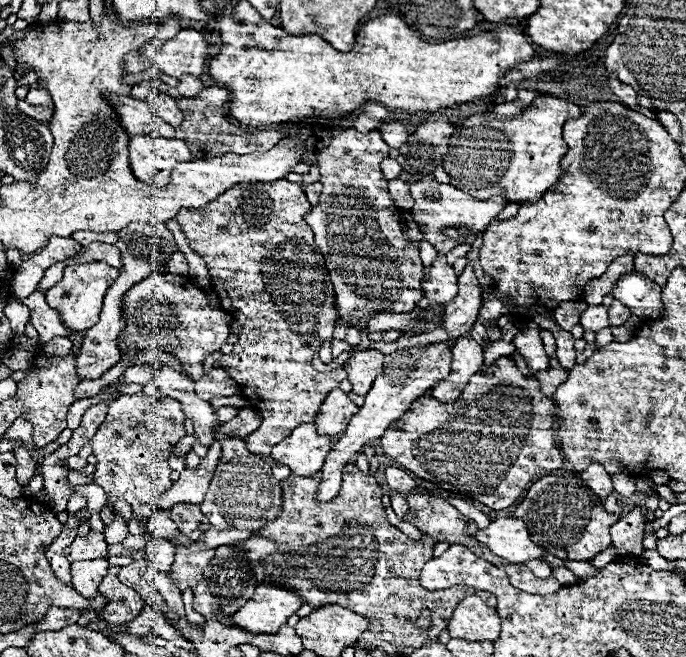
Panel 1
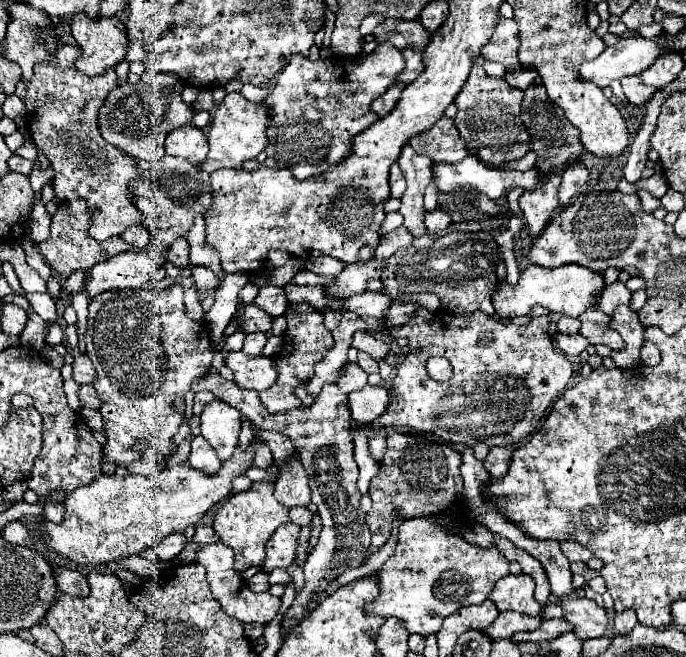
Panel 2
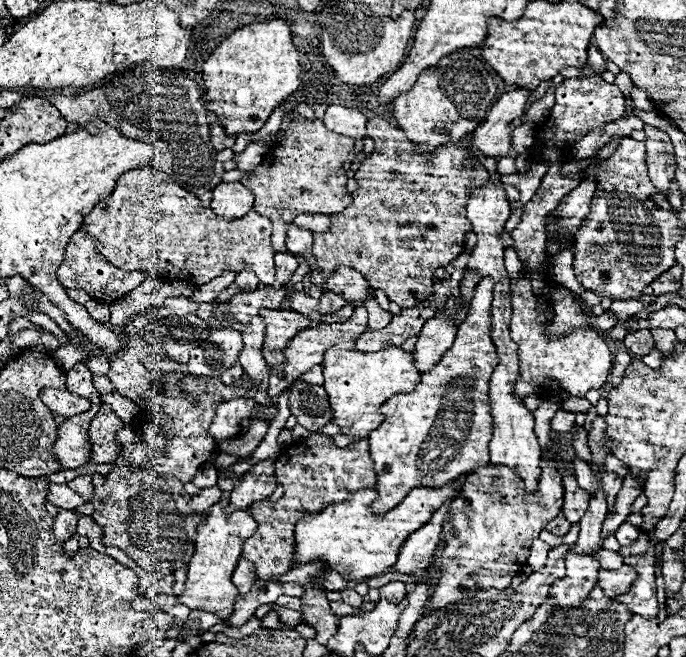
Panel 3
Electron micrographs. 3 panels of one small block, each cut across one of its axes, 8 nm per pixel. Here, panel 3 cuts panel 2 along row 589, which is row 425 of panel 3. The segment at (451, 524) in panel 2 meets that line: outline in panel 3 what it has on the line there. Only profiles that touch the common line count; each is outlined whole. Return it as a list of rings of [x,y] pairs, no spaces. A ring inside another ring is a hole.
[[[486,276],[478,282],[474,288],[474,296],[470,302],[470,312],[466,320],[458,326],[458,334],[454,340],[454,346],[440,358],[438,364],[426,374],[422,374],[422,382],[406,394],[392,396],[386,404],[380,406],[380,412],[384,414],[384,422],[370,432],[370,456],[374,460],[374,468],[378,472],[378,500],[372,506],[374,514],[386,514],[392,508],[396,508],[414,486],[442,486],[448,480],[466,476],[468,472],[474,472],[480,466],[490,464],[490,452],[488,442],[492,436],[492,416],[490,416],[490,396],[488,396],[488,382],[498,366],[498,354],[494,348],[494,342],[490,338],[492,334],[492,288],[494,280],[492,276]]]

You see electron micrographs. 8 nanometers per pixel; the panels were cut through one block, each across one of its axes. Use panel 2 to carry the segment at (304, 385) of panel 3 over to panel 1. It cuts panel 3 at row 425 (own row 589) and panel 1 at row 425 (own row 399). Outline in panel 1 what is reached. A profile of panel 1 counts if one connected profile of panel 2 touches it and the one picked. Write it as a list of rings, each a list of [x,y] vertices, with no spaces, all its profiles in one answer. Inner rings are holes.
[[[336,388],[334,392],[328,394],[318,416],[314,418],[314,422],[318,424],[318,432],[326,436],[342,434],[350,422],[350,416],[354,416],[358,410],[360,408],[348,398],[346,392]],[[242,408],[238,412],[238,416],[234,416],[230,422],[224,422],[224,424],[216,426],[214,432],[244,438],[250,432],[254,432],[254,428],[258,428],[258,424],[260,424],[260,416],[252,408]]]

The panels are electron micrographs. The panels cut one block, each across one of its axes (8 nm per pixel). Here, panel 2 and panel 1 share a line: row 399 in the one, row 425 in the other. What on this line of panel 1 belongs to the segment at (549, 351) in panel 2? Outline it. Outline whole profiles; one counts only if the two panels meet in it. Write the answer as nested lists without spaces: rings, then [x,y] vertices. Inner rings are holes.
[[[500,356],[494,364],[470,378],[466,390],[456,402],[442,404],[432,396],[416,400],[406,416],[390,424],[384,436],[376,440],[376,446],[382,454],[394,458],[402,470],[410,470],[418,478],[438,484],[442,490],[458,492],[464,498],[478,500],[492,510],[506,510],[524,496],[530,484],[564,466],[562,446],[556,442],[556,428],[558,416],[554,400],[540,392],[536,378],[524,376],[518,370],[512,356]]]

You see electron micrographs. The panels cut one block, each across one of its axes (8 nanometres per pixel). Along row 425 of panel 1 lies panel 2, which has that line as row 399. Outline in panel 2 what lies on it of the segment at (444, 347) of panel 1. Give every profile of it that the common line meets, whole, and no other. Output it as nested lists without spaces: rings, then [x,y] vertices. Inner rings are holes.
[[[366,384],[360,390],[350,392],[348,394],[348,404],[350,404],[352,420],[356,420],[358,424],[374,422],[390,406],[390,396],[392,396],[390,388],[370,386],[370,384]]]

